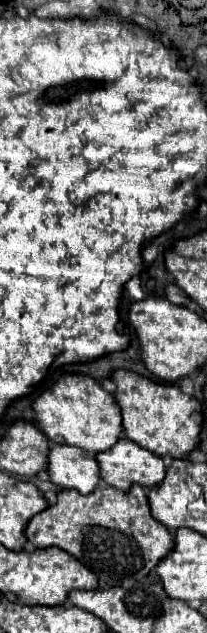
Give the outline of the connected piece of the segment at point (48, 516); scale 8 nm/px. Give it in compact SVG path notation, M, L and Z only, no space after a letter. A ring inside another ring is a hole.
M98 485L88 495L76 489L62 489L54 505L48 505L46 511L28 521L24 535L34 547L60 547L72 553L72 557L98 575L100 587L122 583L128 577L140 581L174 547L172 533L150 515L142 485L132 485L128 491Z

